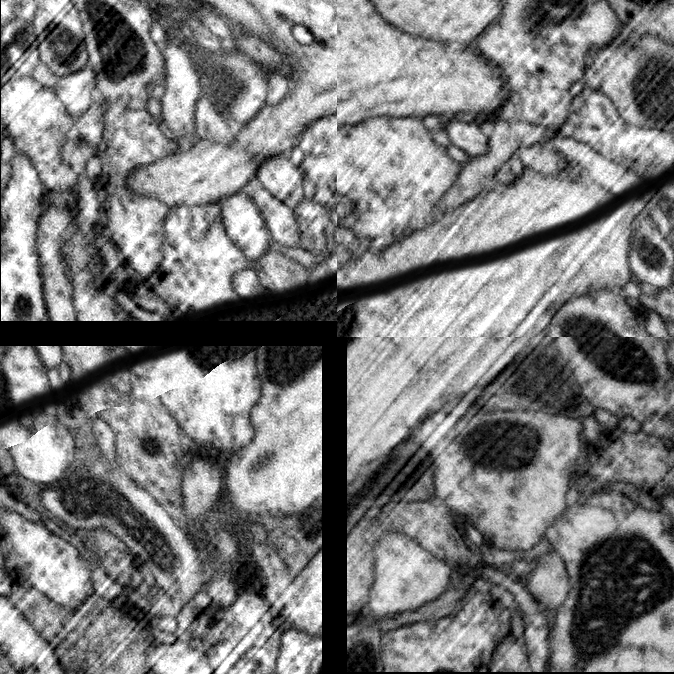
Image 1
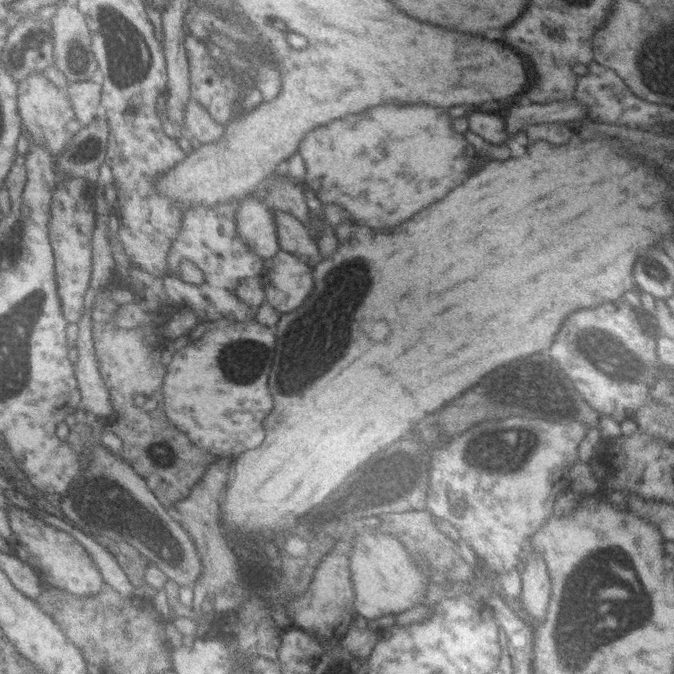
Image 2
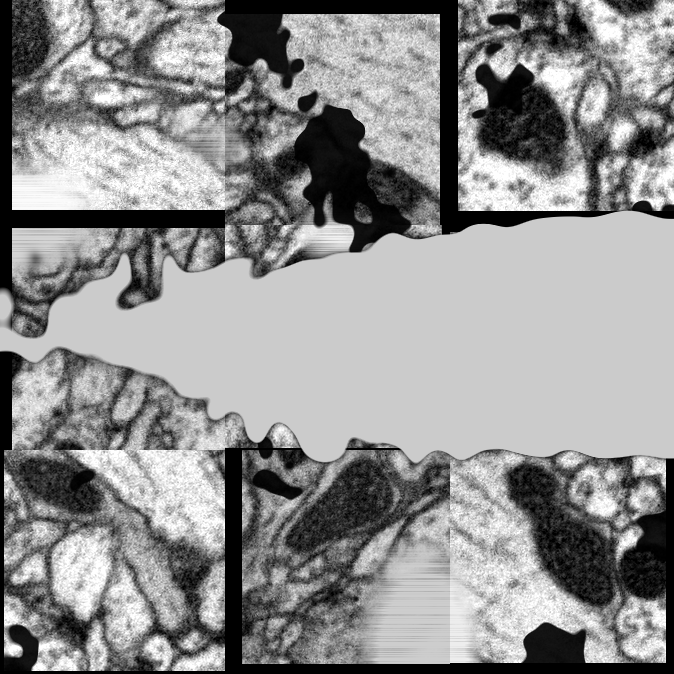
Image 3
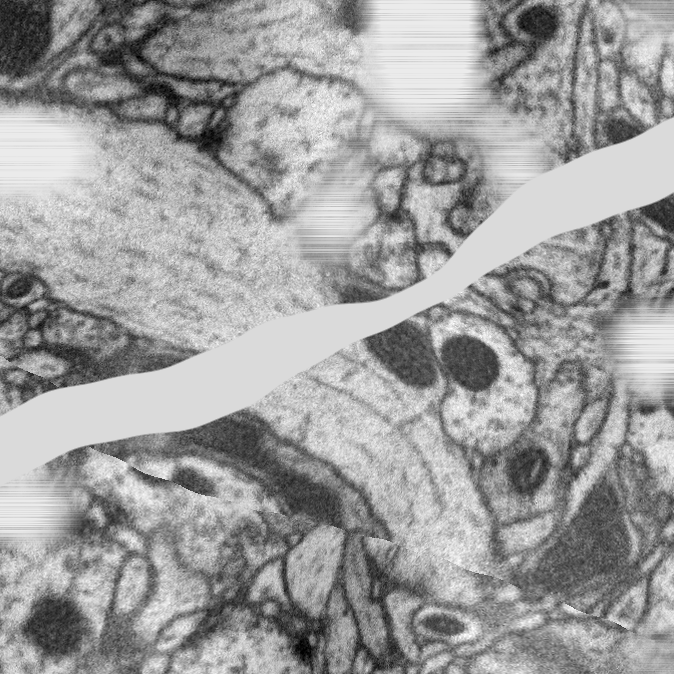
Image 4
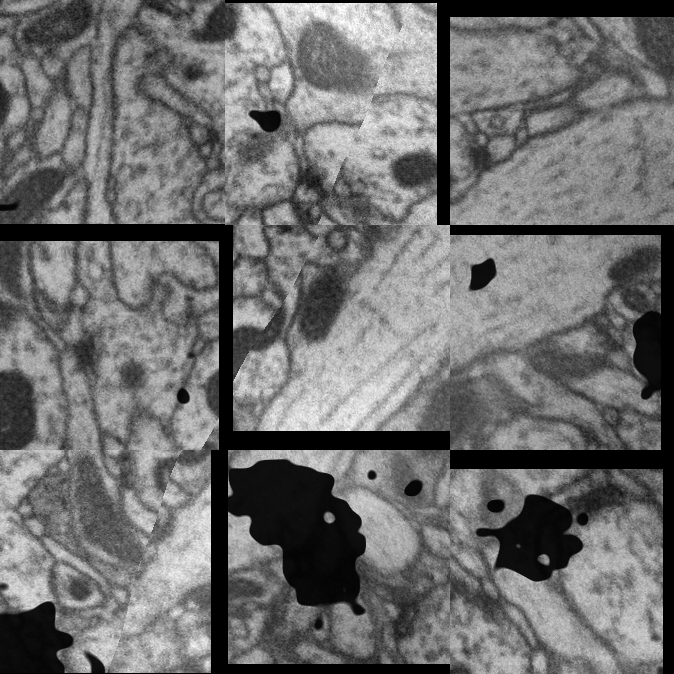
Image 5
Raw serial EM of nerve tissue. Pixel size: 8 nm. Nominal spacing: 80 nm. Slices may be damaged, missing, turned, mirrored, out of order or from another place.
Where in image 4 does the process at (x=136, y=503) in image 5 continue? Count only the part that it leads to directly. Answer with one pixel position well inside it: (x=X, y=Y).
(x=518, y=539)

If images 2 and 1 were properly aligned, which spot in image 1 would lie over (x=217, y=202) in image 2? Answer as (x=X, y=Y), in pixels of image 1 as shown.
(x=214, y=194)

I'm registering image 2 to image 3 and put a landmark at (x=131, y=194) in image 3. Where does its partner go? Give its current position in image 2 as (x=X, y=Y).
(x=553, y=202)

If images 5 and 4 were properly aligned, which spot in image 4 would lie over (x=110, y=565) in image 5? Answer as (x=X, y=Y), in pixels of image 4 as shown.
(x=591, y=586)

